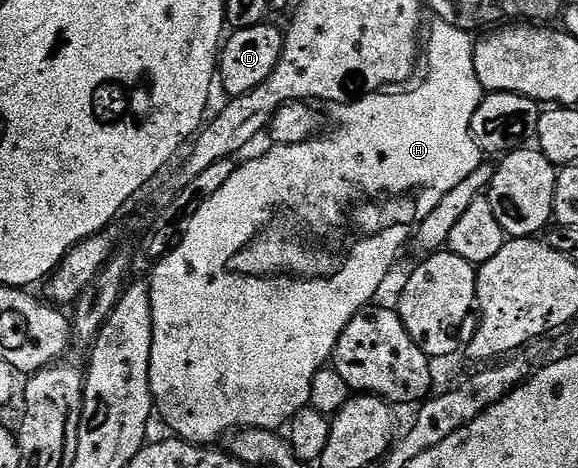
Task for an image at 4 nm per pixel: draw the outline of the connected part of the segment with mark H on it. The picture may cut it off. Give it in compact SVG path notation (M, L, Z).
M443 22L433 23L432 33L426 36L426 60L432 69L417 88L385 90L359 100L341 104L335 109L336 120L341 124L333 136L321 135L301 144L272 144L269 152L241 163L230 174L226 186L217 190L214 198L203 200L198 210L183 229L184 237L167 256L160 257L151 269L150 306L152 307L152 353L150 354L150 386L155 411L173 428L175 435L189 444L211 445L212 440L227 437L242 428L270 428L280 430L300 411L309 407L311 383L315 375L331 361L336 343L346 326L356 315L365 311L380 292L384 279L392 272L404 243L409 243L417 224L420 224L465 178L470 178L482 162L480 148L472 137L472 115L484 101L486 91L474 70L474 40L463 32Z

